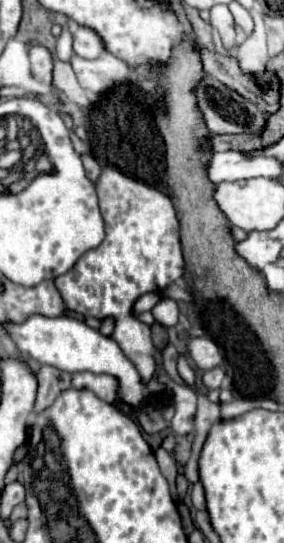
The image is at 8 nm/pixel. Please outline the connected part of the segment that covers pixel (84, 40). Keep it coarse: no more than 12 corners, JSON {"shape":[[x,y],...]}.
{"shape":[[69,25],[73,51],[85,59],[97,59],[105,41],[83,25]]}

